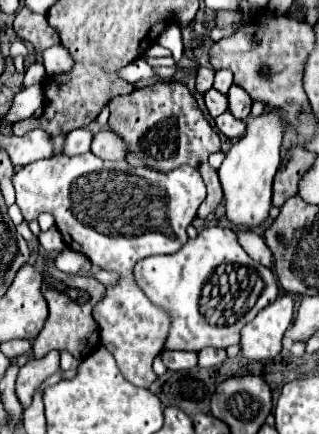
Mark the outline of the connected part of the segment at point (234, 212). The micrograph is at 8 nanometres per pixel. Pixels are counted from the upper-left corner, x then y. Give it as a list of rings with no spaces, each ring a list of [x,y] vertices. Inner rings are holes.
[[[266,111],[258,117],[246,119],[246,133],[240,137],[226,159],[222,161],[218,175],[224,189],[224,205],[226,217],[238,227],[256,227],[264,223],[268,211],[272,207],[272,179],[280,167],[280,147],[284,139],[284,123],[278,111]]]

